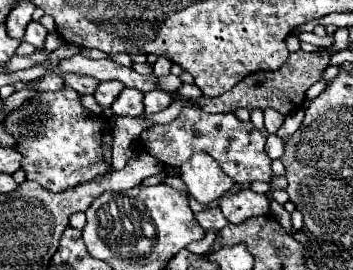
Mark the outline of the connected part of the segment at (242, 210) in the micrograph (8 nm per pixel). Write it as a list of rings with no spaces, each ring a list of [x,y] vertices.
[[[244,189],[236,195],[225,195],[219,207],[230,223],[242,223],[254,215],[268,215],[268,197]]]

